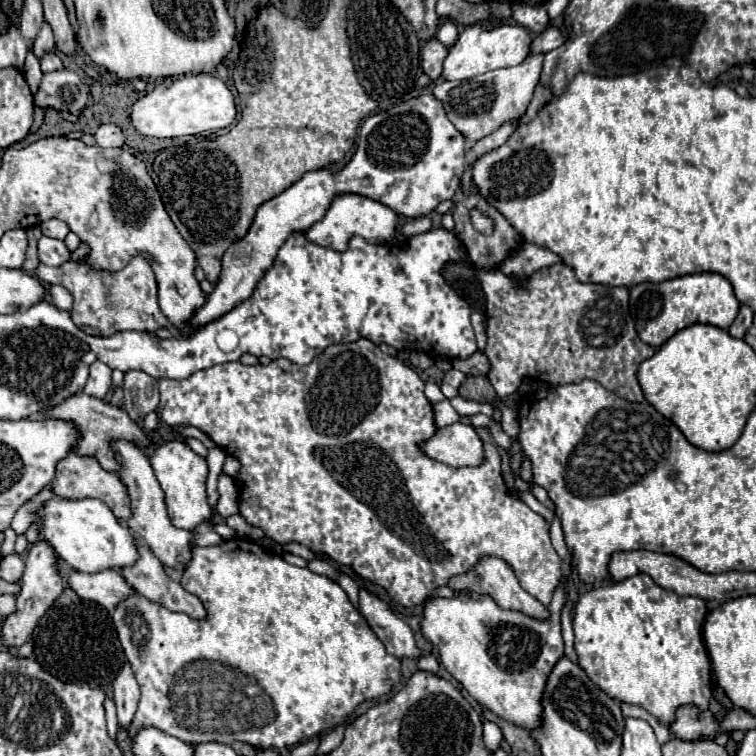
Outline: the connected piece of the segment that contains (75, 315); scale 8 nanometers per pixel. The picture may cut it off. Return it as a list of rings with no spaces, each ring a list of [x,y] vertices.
[[[136,255],[122,271],[94,271],[86,261],[66,261],[60,267],[38,265],[36,275],[48,285],[62,285],[74,297],[70,317],[76,327],[88,335],[114,335],[116,331],[146,331],[152,333],[160,327],[172,327],[158,307],[158,289],[150,263]]]

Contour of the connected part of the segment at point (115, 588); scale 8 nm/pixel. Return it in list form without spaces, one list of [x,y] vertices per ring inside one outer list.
[[[106,569],[100,573],[74,571],[68,575],[68,587],[72,587],[78,593],[78,597],[96,601],[108,611],[114,611],[114,607],[120,601],[134,595],[134,589],[116,569]]]

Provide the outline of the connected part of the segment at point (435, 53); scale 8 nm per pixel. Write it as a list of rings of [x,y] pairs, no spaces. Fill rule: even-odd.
[[[430,39],[422,47],[422,69],[430,77],[430,81],[440,79],[442,63],[448,55],[448,47],[444,47],[438,39]]]

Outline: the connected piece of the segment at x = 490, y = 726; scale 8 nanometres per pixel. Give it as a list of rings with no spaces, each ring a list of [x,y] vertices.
[[[486,721],[484,723],[484,743],[490,751],[496,751],[502,743],[502,729],[496,725],[496,723],[490,723]]]

